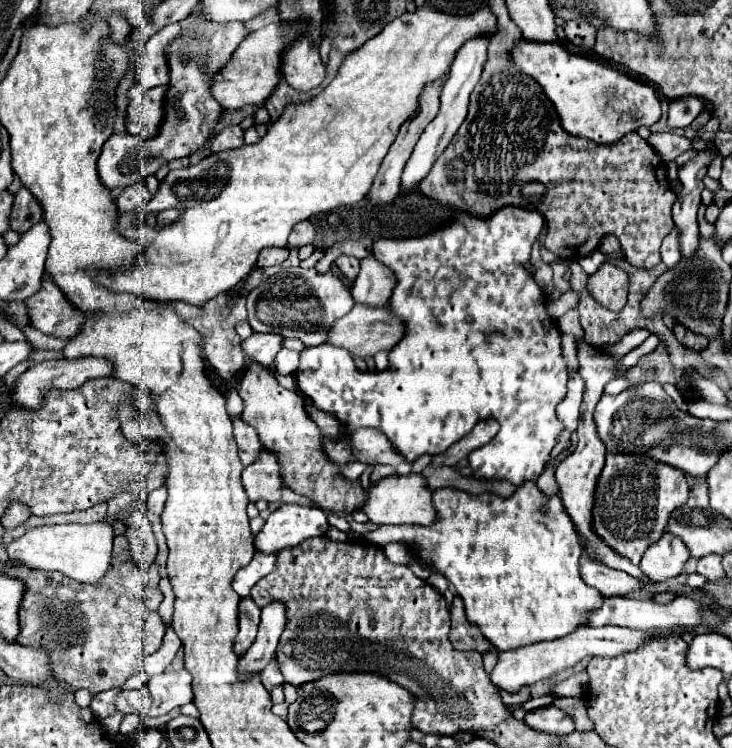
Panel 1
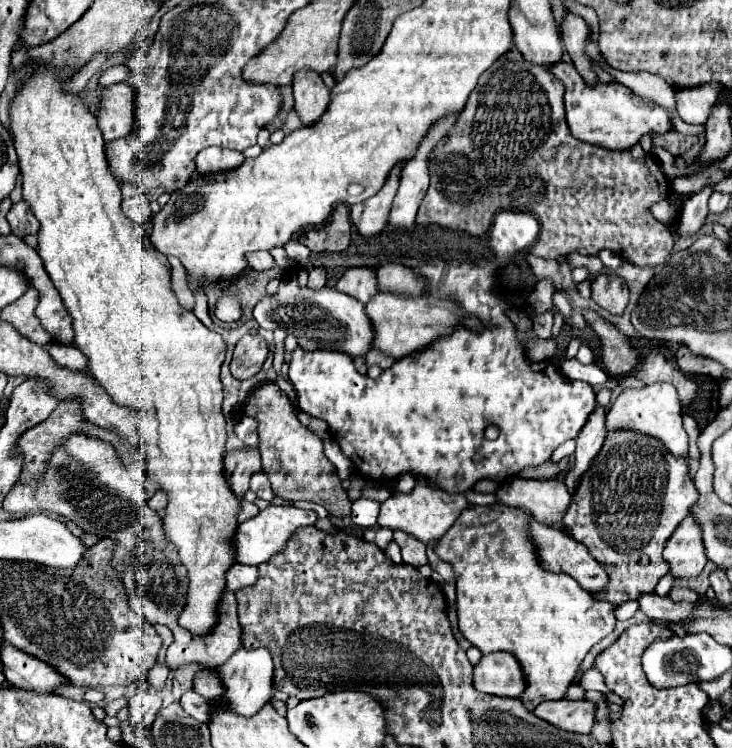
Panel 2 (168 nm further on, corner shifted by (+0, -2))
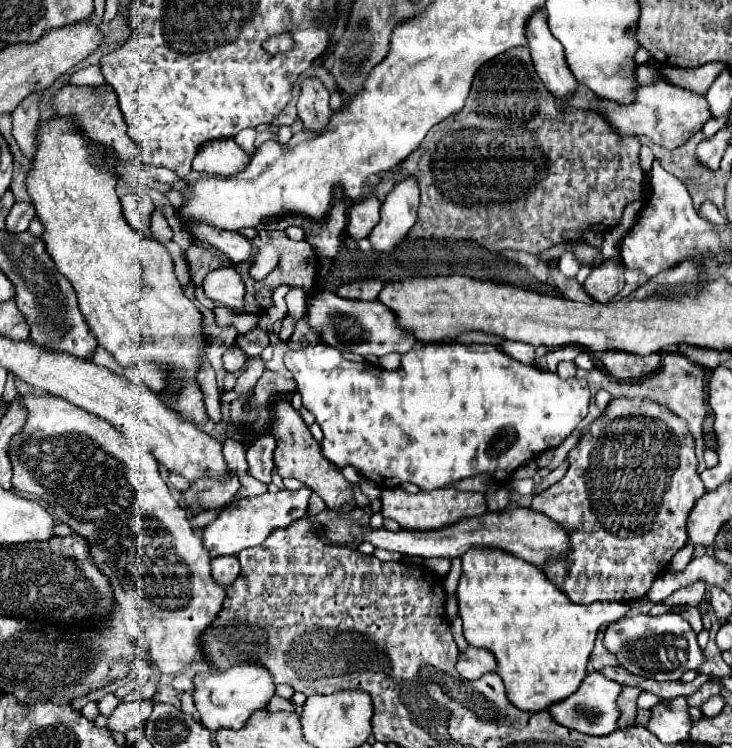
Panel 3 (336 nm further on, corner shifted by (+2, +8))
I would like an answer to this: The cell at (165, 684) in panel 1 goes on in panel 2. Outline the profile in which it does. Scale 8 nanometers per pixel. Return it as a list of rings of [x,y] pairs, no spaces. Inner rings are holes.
[[[138,692],[128,708],[130,708],[130,716],[128,716],[128,722],[130,726],[136,730],[136,732],[146,732],[154,718],[156,718],[156,712],[160,710],[162,706],[162,698],[158,694],[150,694],[150,692]]]

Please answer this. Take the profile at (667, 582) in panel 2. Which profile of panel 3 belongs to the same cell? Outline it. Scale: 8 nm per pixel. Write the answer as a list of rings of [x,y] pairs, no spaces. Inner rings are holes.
[[[684,546],[674,558],[672,558],[672,562],[670,562],[670,570],[672,572],[680,572],[680,570],[684,570],[686,566],[688,566],[688,562],[692,560],[692,552],[694,552],[694,546]]]

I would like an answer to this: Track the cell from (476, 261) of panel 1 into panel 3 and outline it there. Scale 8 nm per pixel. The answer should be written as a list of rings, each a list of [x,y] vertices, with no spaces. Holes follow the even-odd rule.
[[[418,342],[410,352],[402,354],[398,370],[350,362],[342,358],[338,348],[328,344],[288,350],[284,362],[296,380],[304,408],[316,416],[324,432],[322,454],[338,468],[354,466],[380,488],[396,488],[402,482],[412,482],[420,490],[434,490],[482,472],[498,480],[508,480],[526,460],[562,444],[584,420],[590,404],[590,390],[584,378],[562,380],[556,372],[544,372],[532,364],[514,360],[494,344]]]

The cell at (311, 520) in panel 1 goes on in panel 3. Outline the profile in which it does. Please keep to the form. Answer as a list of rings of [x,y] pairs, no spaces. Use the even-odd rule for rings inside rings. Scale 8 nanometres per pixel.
[[[302,488],[302,490],[296,490],[296,492],[282,490],[282,492],[276,492],[276,494],[262,494],[262,496],[256,496],[256,498],[238,500],[238,502],[226,506],[224,512],[204,528],[202,542],[204,542],[206,550],[210,552],[210,556],[238,554],[246,548],[260,546],[274,528],[284,528],[284,526],[292,524],[294,520],[306,516],[308,496],[310,496],[310,488]]]

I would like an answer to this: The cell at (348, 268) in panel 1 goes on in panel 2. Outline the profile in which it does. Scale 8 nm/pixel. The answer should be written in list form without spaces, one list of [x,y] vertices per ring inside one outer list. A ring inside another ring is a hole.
[[[350,268],[344,272],[344,276],[338,280],[336,288],[358,302],[366,304],[376,292],[378,292],[378,280],[374,270],[370,268]]]

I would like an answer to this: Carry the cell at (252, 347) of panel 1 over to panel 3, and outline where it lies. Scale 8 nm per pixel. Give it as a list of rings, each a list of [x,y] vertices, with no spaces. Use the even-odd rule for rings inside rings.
[[[236,344],[236,346],[230,346],[230,348],[224,352],[222,360],[224,360],[224,368],[226,368],[228,372],[238,372],[238,370],[244,368],[248,356],[244,356],[244,350]]]

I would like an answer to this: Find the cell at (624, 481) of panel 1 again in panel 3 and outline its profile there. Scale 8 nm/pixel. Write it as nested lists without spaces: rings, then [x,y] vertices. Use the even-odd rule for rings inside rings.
[[[614,398],[606,412],[594,420],[580,442],[568,454],[570,468],[554,486],[542,490],[532,500],[532,510],[544,512],[564,526],[572,538],[572,552],[566,560],[542,566],[546,576],[562,588],[576,604],[598,600],[630,602],[640,600],[650,590],[656,576],[668,570],[672,556],[686,544],[686,518],[706,488],[696,472],[694,440],[686,424],[666,406],[642,398]]]

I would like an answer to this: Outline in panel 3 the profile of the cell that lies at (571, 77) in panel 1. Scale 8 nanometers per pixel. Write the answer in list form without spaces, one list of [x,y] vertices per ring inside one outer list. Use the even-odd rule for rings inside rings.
[[[656,80],[654,84],[646,86],[638,84],[634,92],[634,102],[630,104],[616,104],[614,100],[604,100],[600,96],[596,96],[596,102],[596,112],[604,116],[612,132],[616,132],[618,136],[646,136],[654,144],[660,144],[670,150],[682,146],[710,118],[708,104],[702,96],[676,88],[664,80]]]

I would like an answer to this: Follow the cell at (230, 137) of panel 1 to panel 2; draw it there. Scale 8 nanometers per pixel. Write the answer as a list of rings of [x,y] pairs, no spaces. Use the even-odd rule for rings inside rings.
[[[206,148],[196,156],[196,172],[200,176],[206,174],[216,174],[216,172],[226,172],[226,170],[234,170],[244,162],[244,154],[242,152],[234,152],[228,148]]]

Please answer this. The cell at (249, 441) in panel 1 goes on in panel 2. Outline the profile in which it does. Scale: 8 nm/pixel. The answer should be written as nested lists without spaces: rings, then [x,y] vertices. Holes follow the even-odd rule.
[[[236,450],[224,456],[224,474],[236,498],[242,498],[246,494],[246,490],[250,488],[250,476],[258,470],[262,470],[258,450],[244,450],[244,452]]]

